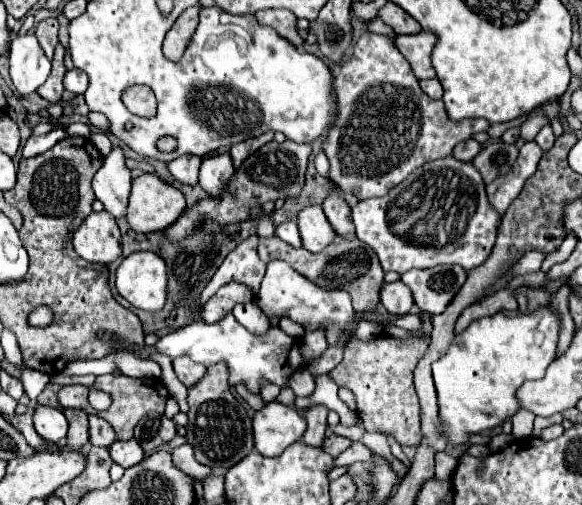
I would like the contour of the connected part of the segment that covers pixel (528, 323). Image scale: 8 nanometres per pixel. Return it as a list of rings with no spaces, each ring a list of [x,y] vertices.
[[[552,303],[544,307],[536,307],[522,315],[492,315],[472,321],[462,333],[454,337],[448,353],[432,365],[432,375],[438,391],[438,405],[440,405],[440,419],[446,427],[448,441],[452,443],[466,443],[470,433],[480,433],[502,425],[510,419],[518,409],[520,401],[516,391],[526,379],[540,379],[544,377],[546,367],[558,355],[558,331],[560,331],[560,313],[552,307]]]

